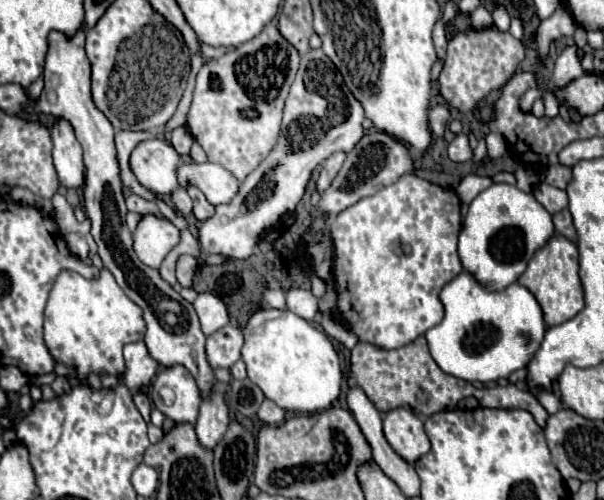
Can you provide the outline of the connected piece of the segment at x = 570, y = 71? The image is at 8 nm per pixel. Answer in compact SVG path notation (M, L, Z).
M569 45L563 49L563 53L559 55L557 63L555 63L555 73L553 73L553 85L555 87L563 87L569 81L577 79L579 75L583 75L583 67L581 61L577 57L577 45Z

